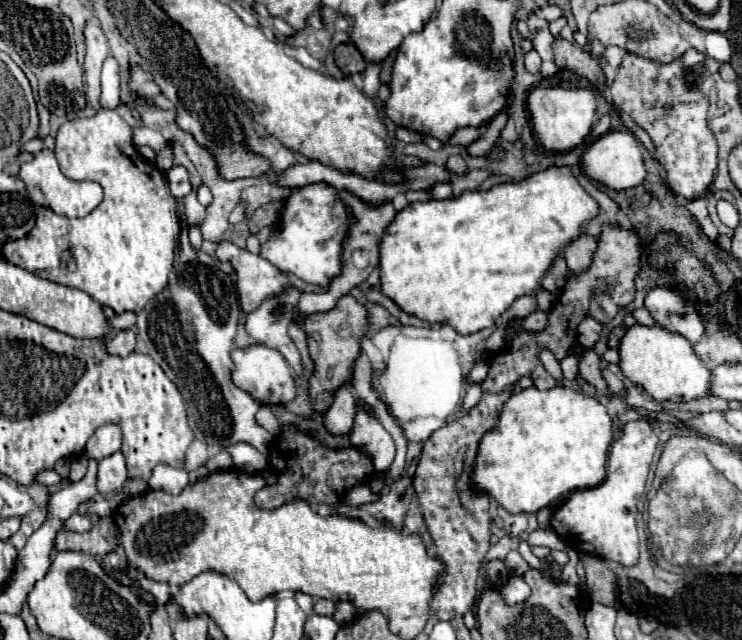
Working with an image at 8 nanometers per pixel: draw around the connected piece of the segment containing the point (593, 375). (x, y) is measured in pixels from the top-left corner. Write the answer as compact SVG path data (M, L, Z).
M586 350L586 352L584 352L584 358L582 358L580 366L578 366L578 368L580 368L580 376L582 376L586 382L594 384L598 392L612 392L612 390L608 388L608 382L602 378L600 360L602 360L602 358L600 358L594 350Z

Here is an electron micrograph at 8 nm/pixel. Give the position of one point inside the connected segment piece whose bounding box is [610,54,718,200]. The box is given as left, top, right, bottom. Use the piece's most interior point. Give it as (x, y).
(659, 98)

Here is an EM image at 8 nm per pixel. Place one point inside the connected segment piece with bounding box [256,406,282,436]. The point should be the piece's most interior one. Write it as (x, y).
(264, 417)

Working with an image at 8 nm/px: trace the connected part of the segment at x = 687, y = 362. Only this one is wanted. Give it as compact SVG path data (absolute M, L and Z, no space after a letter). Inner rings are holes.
M632 326L620 340L620 368L632 384L642 386L654 400L690 402L710 396L712 372L696 356L692 342L660 326Z

